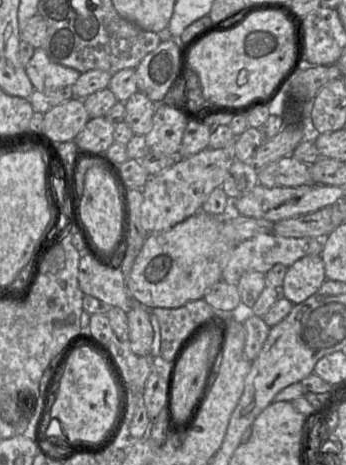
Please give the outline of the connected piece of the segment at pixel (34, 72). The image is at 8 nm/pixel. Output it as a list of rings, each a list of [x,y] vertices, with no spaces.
[[[43,47],[35,49],[25,71],[34,90],[40,92],[51,92],[72,86],[81,75],[73,68],[52,62]]]

